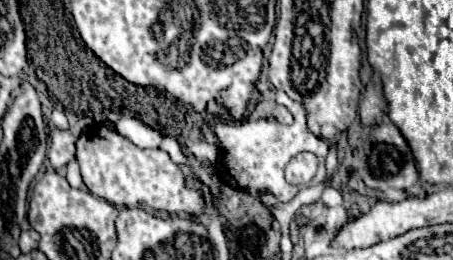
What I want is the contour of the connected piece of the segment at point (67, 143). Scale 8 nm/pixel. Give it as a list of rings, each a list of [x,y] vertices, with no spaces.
[[[51,129],[51,149],[49,149],[49,163],[55,169],[65,167],[71,159],[75,159],[75,143],[77,139],[71,135],[71,131],[63,129]]]

